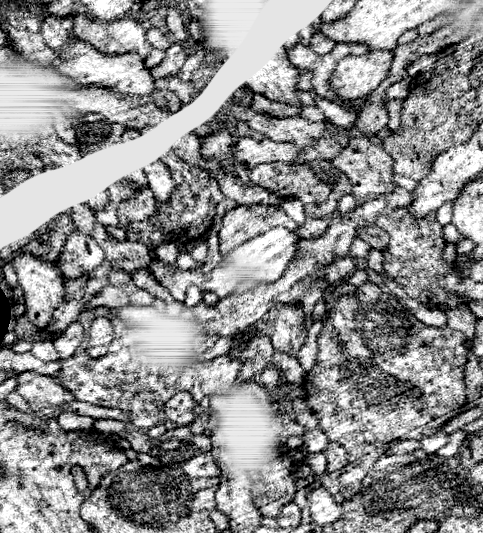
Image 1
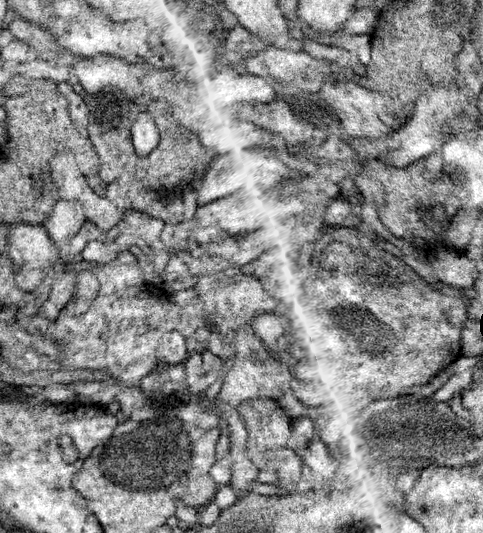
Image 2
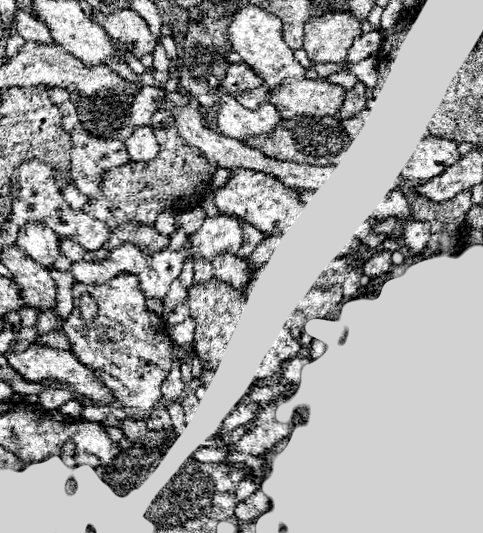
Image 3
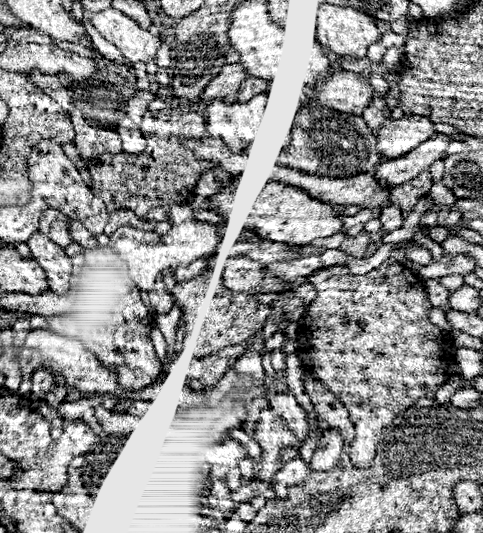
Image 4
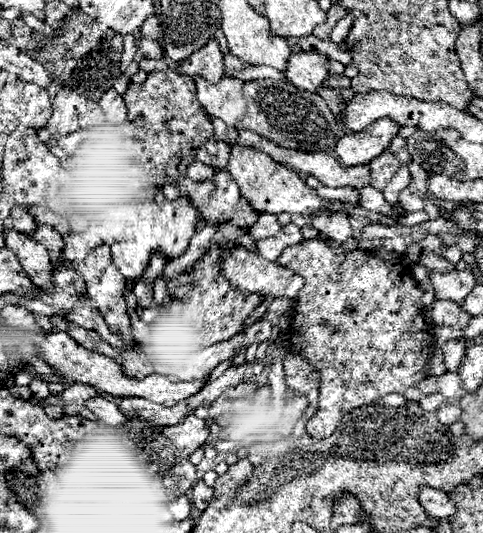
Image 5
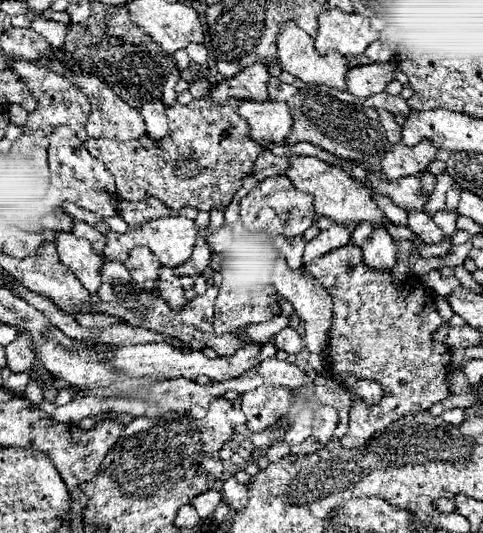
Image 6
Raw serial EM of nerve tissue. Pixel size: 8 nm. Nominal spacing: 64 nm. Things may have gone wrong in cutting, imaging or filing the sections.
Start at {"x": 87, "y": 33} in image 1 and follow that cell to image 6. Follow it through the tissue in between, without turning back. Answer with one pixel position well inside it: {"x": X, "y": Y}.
{"x": 174, "y": 26}

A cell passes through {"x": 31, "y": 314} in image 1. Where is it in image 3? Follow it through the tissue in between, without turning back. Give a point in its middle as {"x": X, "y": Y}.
{"x": 35, "y": 280}

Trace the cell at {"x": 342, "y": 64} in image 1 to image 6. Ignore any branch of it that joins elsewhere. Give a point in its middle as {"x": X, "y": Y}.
{"x": 347, "y": 35}

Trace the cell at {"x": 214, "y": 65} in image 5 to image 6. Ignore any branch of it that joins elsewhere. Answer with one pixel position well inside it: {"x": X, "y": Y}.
{"x": 251, "y": 84}

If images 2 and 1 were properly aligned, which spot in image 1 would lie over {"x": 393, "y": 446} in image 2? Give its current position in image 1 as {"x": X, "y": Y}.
{"x": 407, "y": 500}

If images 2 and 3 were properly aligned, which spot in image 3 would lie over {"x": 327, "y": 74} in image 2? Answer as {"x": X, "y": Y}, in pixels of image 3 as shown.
{"x": 332, "y": 99}

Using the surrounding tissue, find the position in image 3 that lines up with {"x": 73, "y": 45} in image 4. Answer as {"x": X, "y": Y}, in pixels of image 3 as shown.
{"x": 87, "y": 55}

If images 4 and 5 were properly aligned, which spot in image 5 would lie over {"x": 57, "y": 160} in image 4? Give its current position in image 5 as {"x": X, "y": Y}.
{"x": 33, "y": 146}

